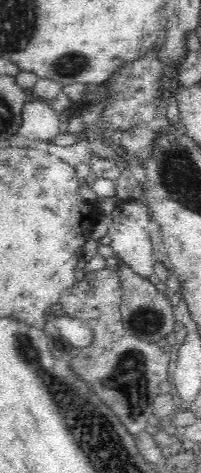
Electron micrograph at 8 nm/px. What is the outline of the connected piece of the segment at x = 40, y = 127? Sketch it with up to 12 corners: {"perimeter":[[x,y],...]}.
{"perimeter":[[28,101],[17,134],[42,146],[60,134],[48,101]]}

